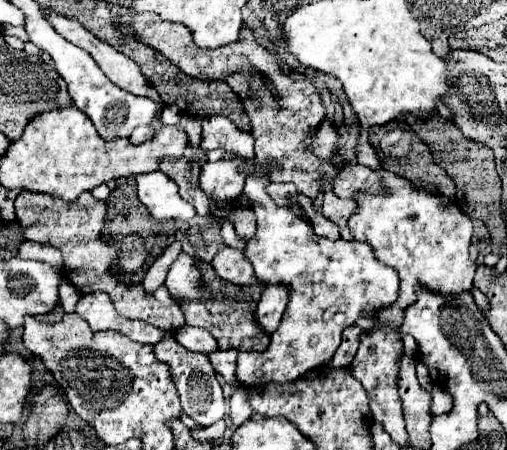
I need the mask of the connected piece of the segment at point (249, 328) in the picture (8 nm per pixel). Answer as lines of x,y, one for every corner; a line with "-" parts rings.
183,241
181,245
183,245
183,253
187,253
195,259
195,265
201,273
203,285
211,289
211,299
203,299
203,301
183,301
183,299
179,299
179,307
183,309
185,323
207,329
217,339
221,349
235,347
239,351
263,351
269,345
269,333
265,333
263,327
259,327
259,323
255,321
257,303
241,299
243,287
233,285
233,283
223,281
221,277
217,277
215,269
195,255
195,249
189,245
189,241

